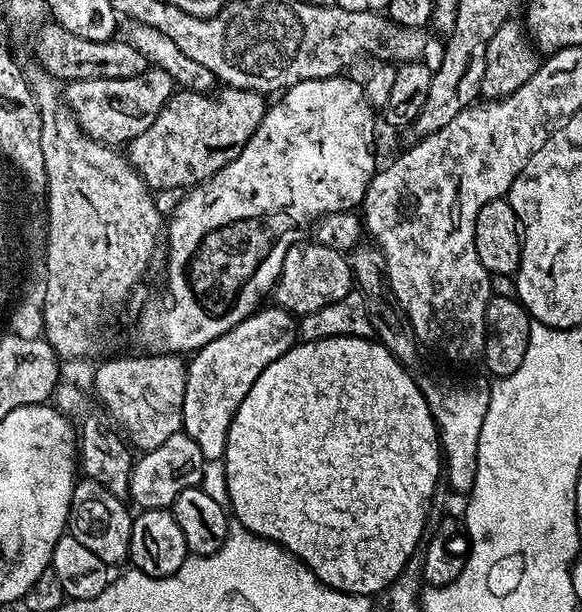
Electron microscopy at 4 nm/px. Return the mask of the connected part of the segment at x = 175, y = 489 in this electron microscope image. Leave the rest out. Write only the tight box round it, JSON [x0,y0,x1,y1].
[128,431,207,510]

